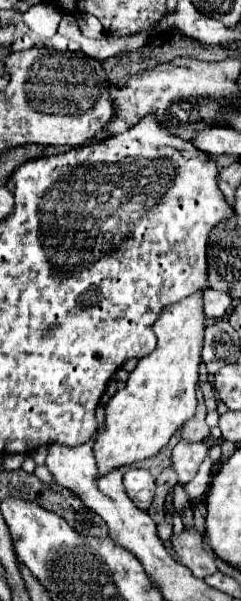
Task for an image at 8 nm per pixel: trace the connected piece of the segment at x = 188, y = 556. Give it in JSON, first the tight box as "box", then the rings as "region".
{"box":[170,527,218,579],"region":[[[184,527],[184,531],[180,535],[172,533],[170,543],[178,555],[178,561],[182,565],[186,565],[194,573],[194,577],[202,579],[202,577],[218,571],[214,557],[204,549],[202,535],[198,533],[196,527]]]}

